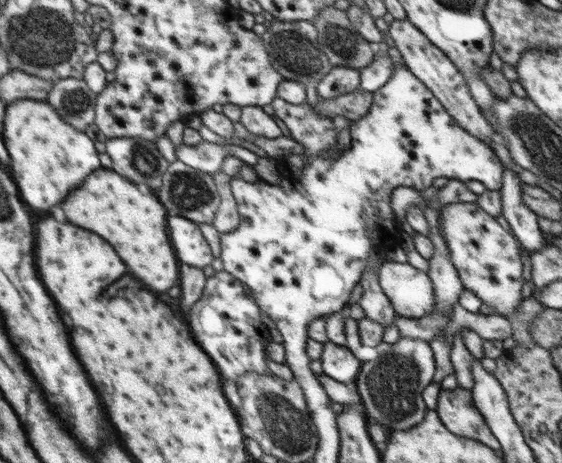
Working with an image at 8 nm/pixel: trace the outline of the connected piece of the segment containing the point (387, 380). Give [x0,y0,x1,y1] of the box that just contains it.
[353,337,436,430]

